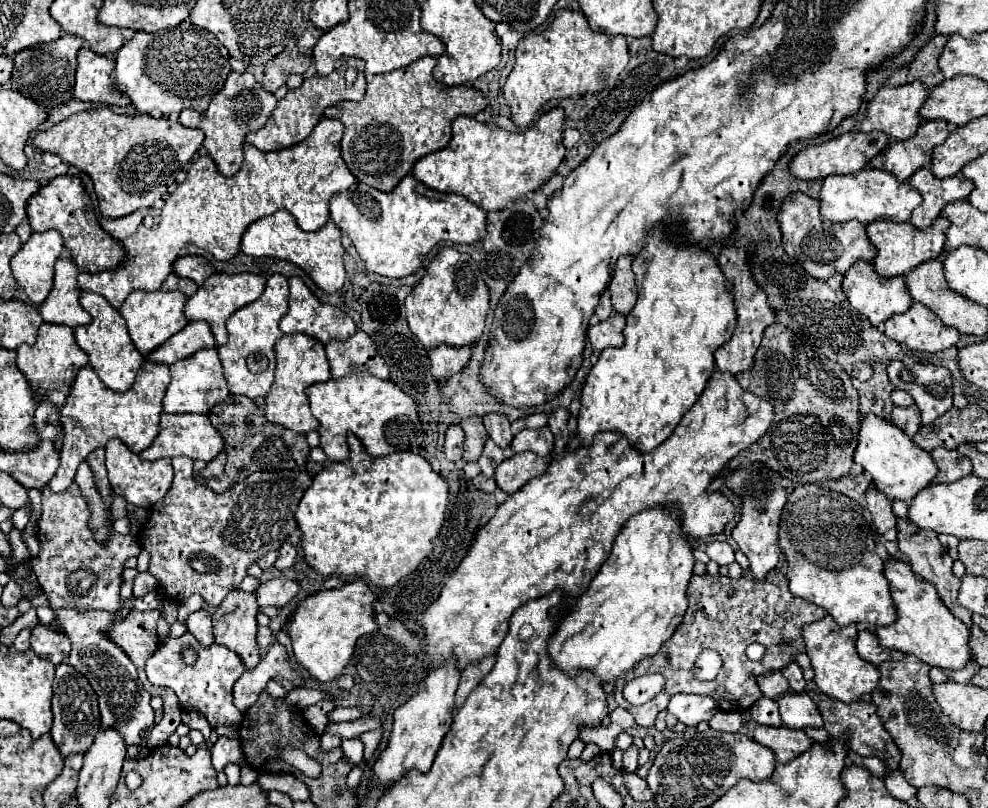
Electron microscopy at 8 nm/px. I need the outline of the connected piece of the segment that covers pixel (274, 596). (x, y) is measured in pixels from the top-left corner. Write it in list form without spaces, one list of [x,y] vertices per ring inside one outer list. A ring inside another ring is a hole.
[[[272,578],[268,582],[262,582],[256,590],[256,598],[258,604],[264,606],[276,606],[276,608],[284,608],[296,594],[298,594],[298,584],[294,580],[288,578]]]

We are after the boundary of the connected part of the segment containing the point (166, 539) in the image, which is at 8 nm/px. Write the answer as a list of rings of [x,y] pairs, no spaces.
[[[186,456],[172,458],[172,466],[174,466],[174,482],[172,482],[172,488],[168,490],[168,494],[166,494],[162,500],[158,500],[158,504],[152,506],[152,508],[154,508],[154,510],[150,512],[152,516],[150,516],[150,520],[140,528],[138,540],[140,540],[142,548],[150,552],[150,574],[156,576],[156,580],[160,582],[162,592],[164,592],[166,598],[176,600],[176,602],[184,602],[184,600],[186,600],[188,596],[192,596],[192,594],[202,594],[204,600],[206,600],[210,606],[218,606],[218,604],[226,598],[228,592],[232,592],[232,590],[238,588],[238,584],[240,584],[242,578],[246,576],[246,570],[248,570],[250,564],[254,564],[262,554],[266,554],[266,552],[270,552],[270,550],[278,550],[278,548],[282,546],[282,542],[284,542],[290,534],[294,534],[294,532],[298,530],[298,524],[296,524],[296,520],[294,520],[294,512],[296,512],[298,500],[304,496],[306,488],[312,484],[312,474],[302,472],[302,470],[294,470],[294,472],[254,472],[254,474],[250,474],[244,482],[240,482],[240,484],[234,486],[234,488],[230,488],[228,492],[216,494],[216,492],[212,492],[210,488],[206,488],[204,484],[200,484],[200,482],[194,480],[194,476],[192,476],[192,460],[190,460],[190,458],[186,458]]]

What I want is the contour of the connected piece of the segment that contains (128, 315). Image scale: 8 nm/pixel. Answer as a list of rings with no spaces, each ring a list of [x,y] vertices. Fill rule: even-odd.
[[[136,290],[134,294],[130,294],[124,304],[120,306],[120,314],[126,320],[128,326],[128,334],[134,342],[134,346],[146,356],[148,352],[152,352],[154,348],[158,348],[160,344],[164,344],[172,334],[180,332],[188,320],[182,316],[184,312],[184,304],[186,304],[186,296],[182,296],[182,292],[144,292],[144,290]]]

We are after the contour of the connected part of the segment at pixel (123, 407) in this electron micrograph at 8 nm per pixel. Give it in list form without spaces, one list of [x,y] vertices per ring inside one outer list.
[[[144,362],[140,368],[134,386],[128,392],[114,392],[102,384],[96,372],[86,366],[78,372],[70,396],[62,410],[62,426],[64,426],[64,448],[60,454],[60,468],[50,480],[52,492],[64,492],[76,476],[80,462],[98,446],[106,446],[108,440],[120,438],[134,454],[146,450],[158,434],[158,422],[162,414],[162,398],[170,384],[170,368],[164,364]]]

